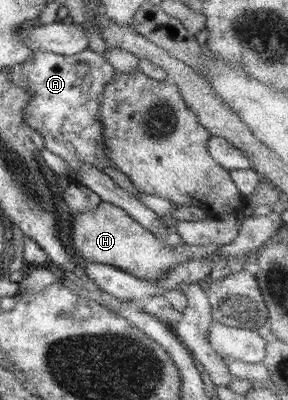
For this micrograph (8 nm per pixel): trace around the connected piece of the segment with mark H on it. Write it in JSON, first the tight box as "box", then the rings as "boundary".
{"box":[70,201,220,280],"boundary":[[[102,201],[94,210],[86,210],[83,214],[72,218],[72,244],[70,249],[74,257],[82,263],[99,262],[117,266],[128,274],[134,274],[142,280],[159,280],[164,278],[176,264],[194,258],[210,257],[220,248],[218,244],[196,246],[180,244],[176,249],[160,241],[154,234],[145,230],[123,208]]]}

